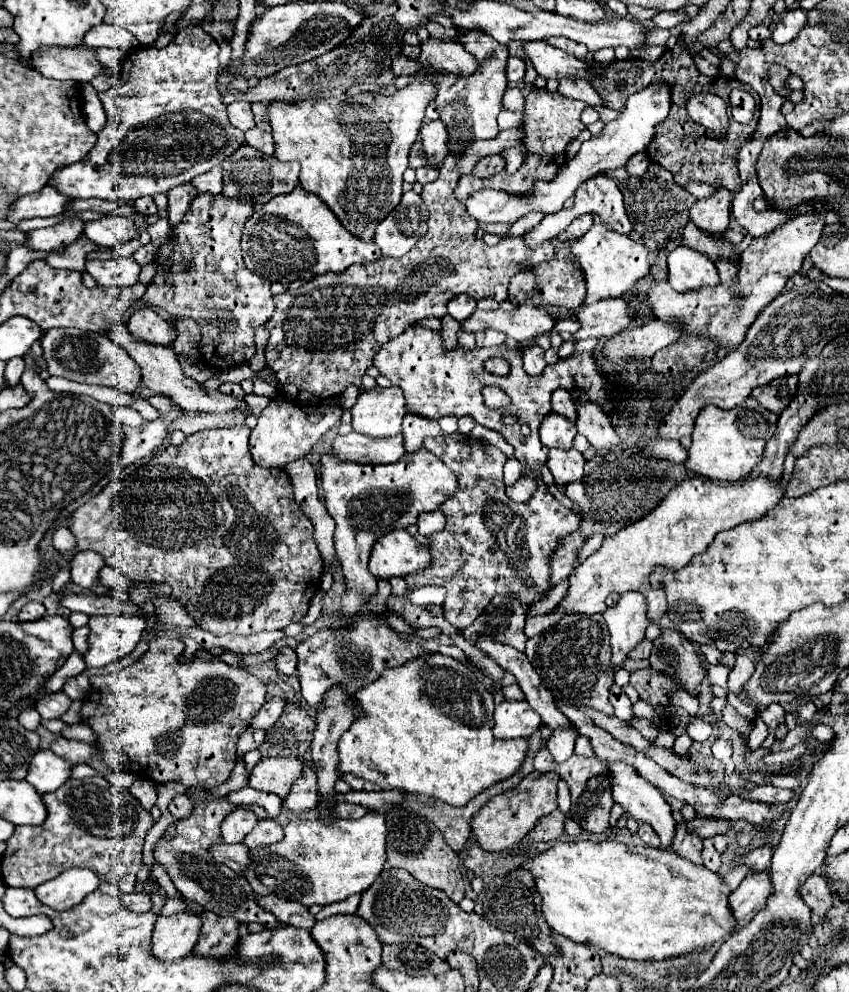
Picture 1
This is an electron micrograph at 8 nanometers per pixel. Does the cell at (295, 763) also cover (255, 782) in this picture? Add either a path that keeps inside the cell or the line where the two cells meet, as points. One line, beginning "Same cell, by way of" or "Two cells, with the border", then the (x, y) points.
Same cell, by way of (259, 779)

